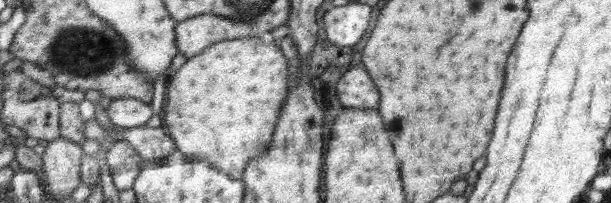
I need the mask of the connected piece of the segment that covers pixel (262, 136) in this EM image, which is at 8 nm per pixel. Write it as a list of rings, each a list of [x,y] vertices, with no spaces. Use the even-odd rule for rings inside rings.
[[[258,36],[252,38],[237,38],[225,40],[209,46],[201,51],[195,57],[187,58],[187,61],[181,65],[181,68],[171,74],[166,85],[166,100],[164,110],[161,114],[165,132],[172,138],[176,151],[183,153],[183,156],[189,160],[208,161],[214,168],[220,168],[221,171],[228,172],[233,178],[243,180],[245,166],[251,163],[251,157],[265,153],[271,148],[271,135],[275,131],[275,123],[279,119],[281,113],[281,103],[287,97],[289,91],[289,75],[291,71],[287,71],[287,59],[283,57],[283,53],[279,51],[279,47],[273,44],[265,44],[259,41]]]

